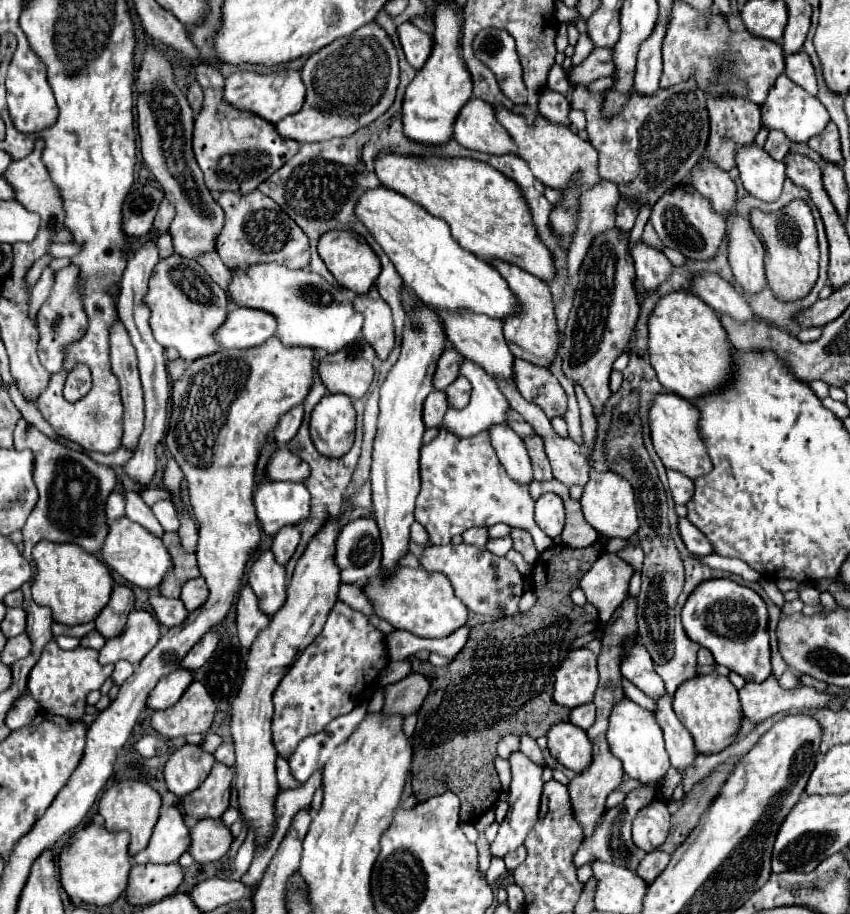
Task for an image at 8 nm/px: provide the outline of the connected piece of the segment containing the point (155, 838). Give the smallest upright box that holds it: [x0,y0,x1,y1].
[133,806,189,864]

